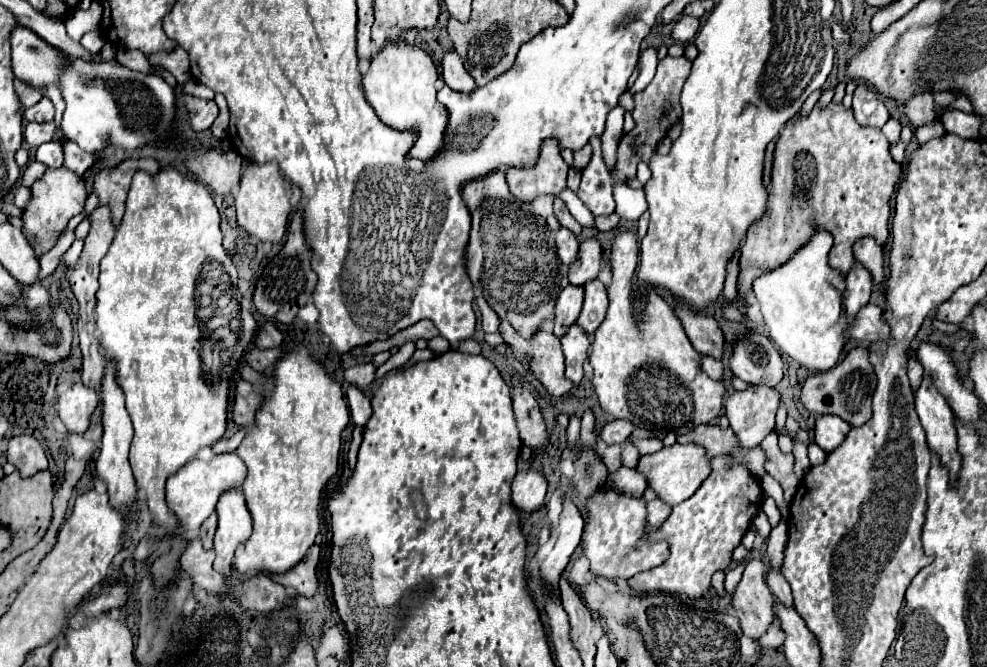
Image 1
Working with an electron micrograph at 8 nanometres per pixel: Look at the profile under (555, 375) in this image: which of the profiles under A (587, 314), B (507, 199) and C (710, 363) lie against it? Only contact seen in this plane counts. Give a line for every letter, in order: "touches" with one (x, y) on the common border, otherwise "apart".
A: apart
B: touches (517, 332)
C: apart

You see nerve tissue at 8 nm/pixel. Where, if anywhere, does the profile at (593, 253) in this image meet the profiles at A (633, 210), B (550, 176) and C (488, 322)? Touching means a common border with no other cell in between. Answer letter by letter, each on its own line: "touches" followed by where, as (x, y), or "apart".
A: apart
B: apart
C: apart

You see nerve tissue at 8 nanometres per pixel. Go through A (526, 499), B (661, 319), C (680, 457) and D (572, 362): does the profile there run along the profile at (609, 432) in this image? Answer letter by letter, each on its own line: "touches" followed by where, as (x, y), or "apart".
A: apart
B: touches (627, 419)
C: apart
D: apart

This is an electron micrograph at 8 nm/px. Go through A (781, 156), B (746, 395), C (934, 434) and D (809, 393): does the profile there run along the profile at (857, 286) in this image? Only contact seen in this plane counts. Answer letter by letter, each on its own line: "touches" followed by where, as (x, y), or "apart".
A: touches (850, 268)
B: apart
C: apart
D: apart

